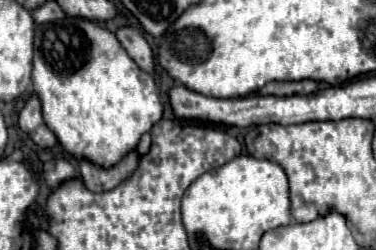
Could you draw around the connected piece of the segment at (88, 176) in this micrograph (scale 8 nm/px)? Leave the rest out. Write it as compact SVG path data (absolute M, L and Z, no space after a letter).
M131 151L123 161L119 161L111 169L103 169L97 165L91 165L89 161L79 161L79 175L83 179L83 185L93 193L103 193L109 189L115 189L119 183L129 179L139 165L137 151Z

